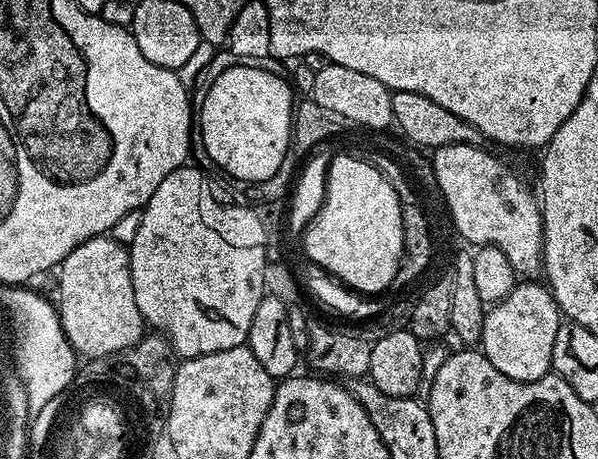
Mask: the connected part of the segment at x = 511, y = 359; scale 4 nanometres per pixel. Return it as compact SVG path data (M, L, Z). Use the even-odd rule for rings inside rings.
M520 281L505 299L499 299L487 308L479 350L506 377L529 383L538 381L552 371L554 337L562 322L560 306L547 286L540 281Z

